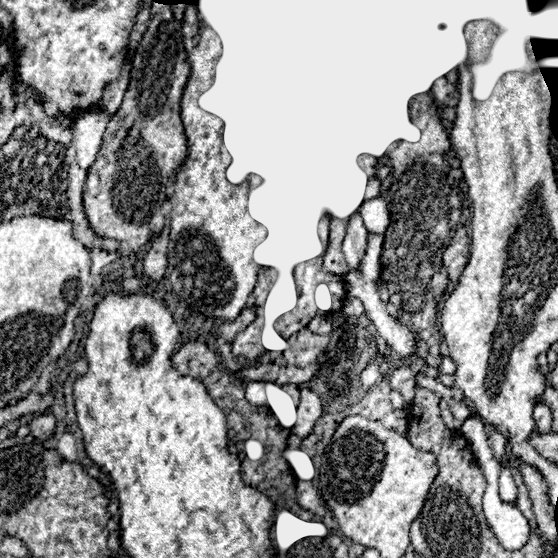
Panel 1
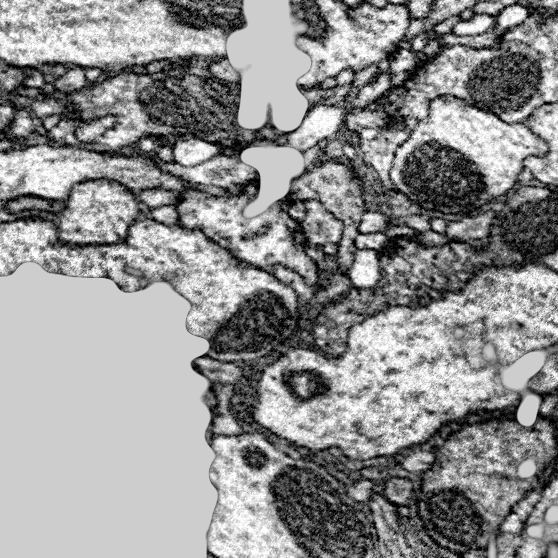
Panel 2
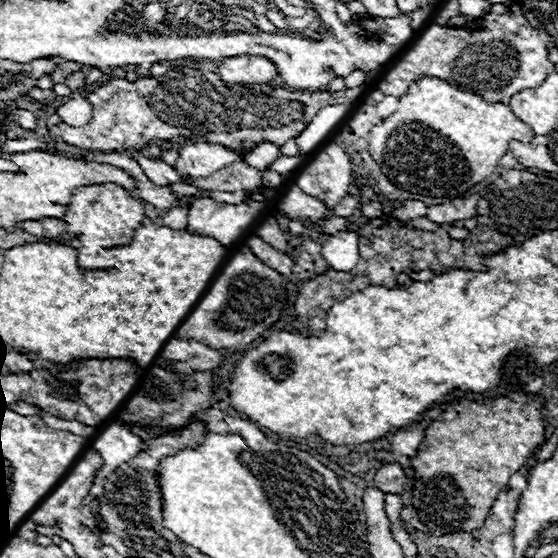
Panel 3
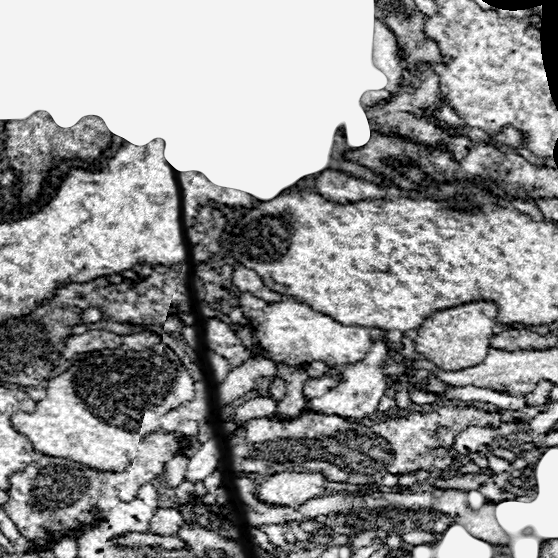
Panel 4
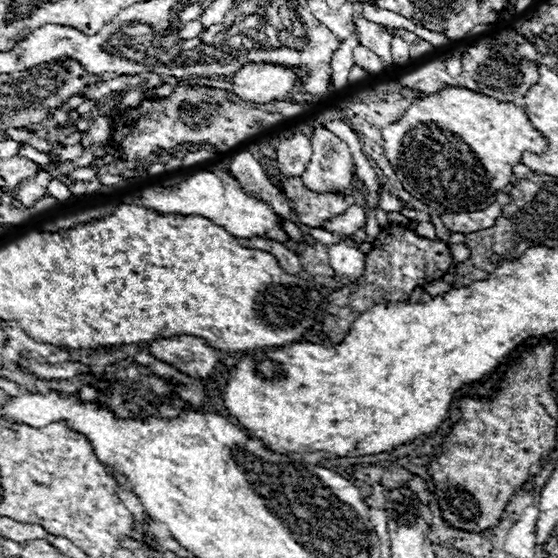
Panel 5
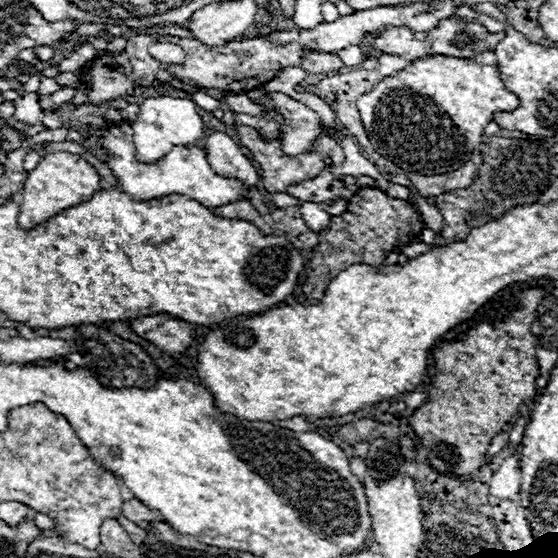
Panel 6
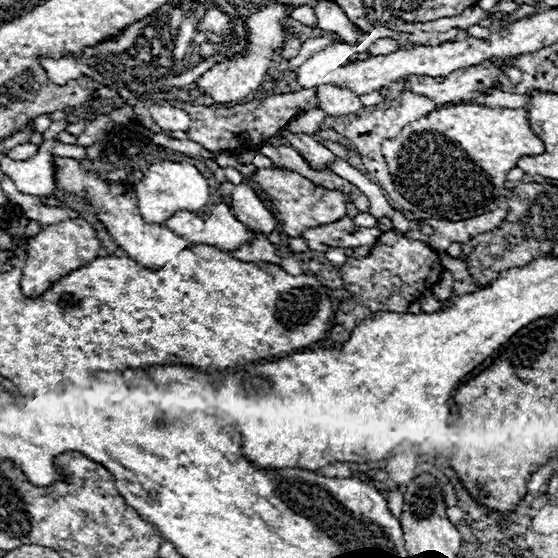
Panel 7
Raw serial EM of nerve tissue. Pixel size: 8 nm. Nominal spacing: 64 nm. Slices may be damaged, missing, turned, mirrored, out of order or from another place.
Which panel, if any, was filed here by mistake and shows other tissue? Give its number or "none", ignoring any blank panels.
none

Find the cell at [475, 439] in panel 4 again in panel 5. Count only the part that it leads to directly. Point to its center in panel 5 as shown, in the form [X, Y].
[100, 132]

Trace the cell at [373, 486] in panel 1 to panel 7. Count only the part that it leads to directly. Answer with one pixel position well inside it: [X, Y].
[455, 160]

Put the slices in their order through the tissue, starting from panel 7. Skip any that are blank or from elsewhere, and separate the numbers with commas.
7, 6, 5, 4, 3, 2, 1

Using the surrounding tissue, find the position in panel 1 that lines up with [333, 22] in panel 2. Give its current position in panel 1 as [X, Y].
[507, 354]

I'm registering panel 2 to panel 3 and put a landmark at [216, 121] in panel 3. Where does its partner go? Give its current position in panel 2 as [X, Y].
[210, 118]

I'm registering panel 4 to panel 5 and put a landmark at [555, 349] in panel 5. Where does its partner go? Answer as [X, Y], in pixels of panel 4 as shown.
[1, 214]

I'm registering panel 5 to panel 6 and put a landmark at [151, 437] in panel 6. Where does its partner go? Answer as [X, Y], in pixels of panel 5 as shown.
[170, 468]

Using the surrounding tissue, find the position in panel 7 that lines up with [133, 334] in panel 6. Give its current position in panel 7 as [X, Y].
[156, 382]

